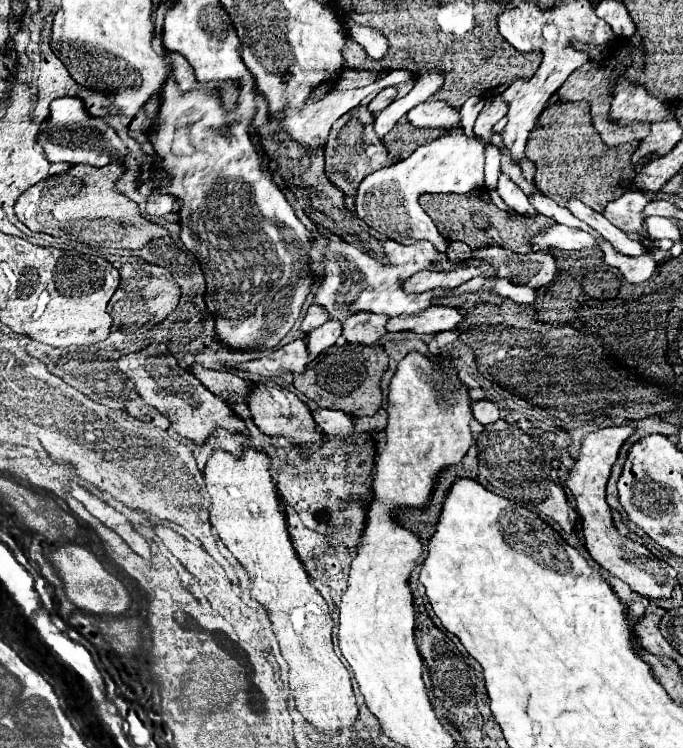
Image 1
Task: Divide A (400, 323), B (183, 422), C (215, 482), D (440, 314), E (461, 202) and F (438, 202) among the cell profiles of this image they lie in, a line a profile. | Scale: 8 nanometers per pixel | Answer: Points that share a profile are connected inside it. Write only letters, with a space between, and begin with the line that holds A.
A D
B
C
E F

